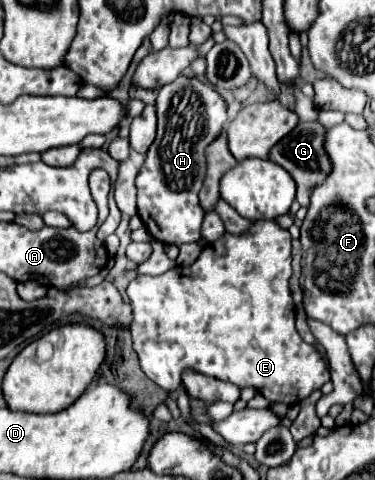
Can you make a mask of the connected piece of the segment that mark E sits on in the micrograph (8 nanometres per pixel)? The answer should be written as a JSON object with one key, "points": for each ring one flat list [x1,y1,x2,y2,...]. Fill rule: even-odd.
{"points":[[256,220,244,234,240,236,234,236,234,234,224,234,220,240,212,242,212,244,206,244,198,256,198,260,190,266,178,266,178,268,172,268,160,276,136,276,126,294,130,298,130,306,132,306,132,314,134,314,134,320,130,324,130,332,132,332,132,344,134,344,134,352,138,354,138,360,140,360,140,368,142,372,156,384,160,386,162,390,166,392,174,392,178,386,180,386,180,376,184,370,196,370,204,376,210,376,210,378,216,378,216,380,222,380,222,382,230,382,234,386,238,386,240,390,246,388,246,386,252,386,256,388,266,400,270,400,270,404,276,404,276,402,282,402,286,406,292,406,292,404,298,404,300,400,308,398,314,390,322,388,322,384,326,384,330,380,330,374,328,374,328,368,326,368,326,362,324,358,320,356,318,350,314,350,314,346,306,344,302,340,302,336,298,334,298,330,294,328,294,306,292,306,292,292,290,292,290,286,288,286,288,280,292,276,292,254,290,254,290,232,284,230,282,226,278,226,274,220]]}

